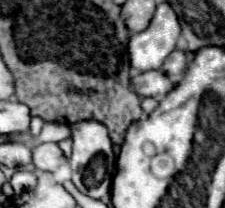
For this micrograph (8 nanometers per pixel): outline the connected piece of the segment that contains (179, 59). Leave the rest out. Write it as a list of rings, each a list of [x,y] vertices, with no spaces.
[[[176,49],[176,51],[172,51],[172,53],[166,57],[166,61],[164,61],[164,65],[162,65],[162,71],[170,77],[170,81],[176,83],[176,81],[182,77],[182,73],[186,71],[186,65],[188,65],[188,61],[186,61],[184,51]]]

